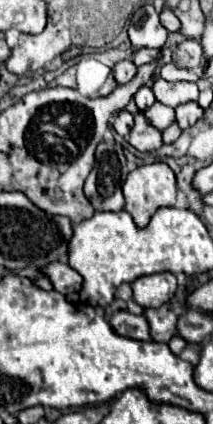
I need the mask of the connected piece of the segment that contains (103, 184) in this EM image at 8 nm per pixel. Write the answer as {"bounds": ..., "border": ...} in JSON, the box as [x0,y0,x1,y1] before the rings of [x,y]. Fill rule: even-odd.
{"bounds":[84,141,128,211],"border":[[[102,141],[96,149],[96,163],[86,179],[84,195],[96,211],[122,211],[122,183],[128,175],[126,159],[116,145]]]}

